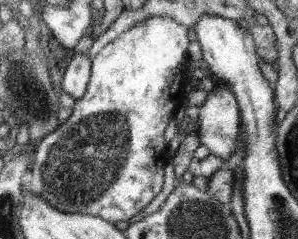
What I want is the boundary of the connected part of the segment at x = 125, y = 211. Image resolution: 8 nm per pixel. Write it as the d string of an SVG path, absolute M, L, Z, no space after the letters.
M155 16L135 24L109 42L91 61L86 92L76 102L71 116L37 142L31 168L31 192L61 212L92 214L103 220L125 222L139 214L163 188L163 168L169 162L163 138L175 108L187 94L187 28L169 17Z

